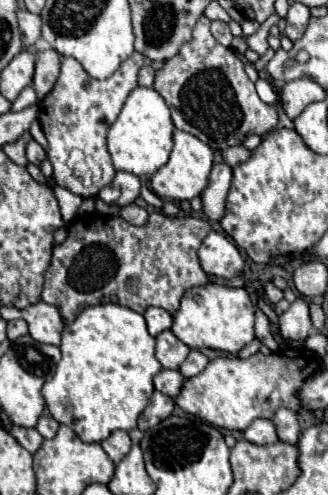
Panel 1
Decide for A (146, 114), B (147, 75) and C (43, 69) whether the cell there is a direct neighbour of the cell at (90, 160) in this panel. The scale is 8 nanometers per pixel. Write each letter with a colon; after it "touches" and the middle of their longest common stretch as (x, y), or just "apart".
A: touches (111, 126)
B: touches (138, 71)
C: touches (57, 78)

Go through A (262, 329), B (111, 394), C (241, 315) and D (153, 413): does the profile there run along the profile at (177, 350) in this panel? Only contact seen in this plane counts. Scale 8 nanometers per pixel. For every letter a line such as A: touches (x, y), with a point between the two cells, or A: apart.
A: apart
B: touches (155, 354)
C: touches (180, 339)
D: apart

